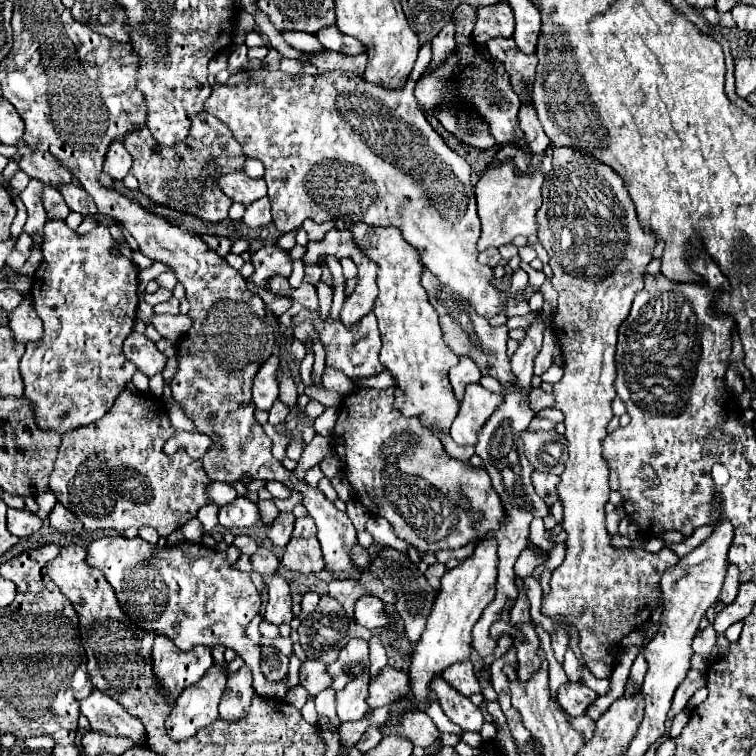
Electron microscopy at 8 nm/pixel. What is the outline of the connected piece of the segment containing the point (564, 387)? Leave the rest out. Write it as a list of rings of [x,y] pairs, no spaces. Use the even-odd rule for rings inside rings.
[[[554,148],[554,168],[546,174],[542,186],[544,202],[538,210],[538,240],[550,254],[550,266],[554,270],[552,286],[558,292],[558,306],[554,310],[554,322],[557,323],[556,338],[562,348],[564,358],[564,376],[554,384],[556,408],[560,408],[566,416],[566,440],[568,440],[568,460],[564,472],[560,474],[558,494],[564,502],[564,522],[562,528],[568,532],[566,540],[566,558],[552,572],[550,578],[550,594],[544,596],[540,612],[554,620],[556,630],[551,634],[551,645],[556,660],[562,665],[566,648],[570,644],[570,634],[566,626],[574,626],[580,636],[580,652],[586,668],[596,678],[610,678],[614,670],[616,656],[608,654],[608,642],[620,642],[622,636],[638,630],[652,610],[658,606],[658,582],[666,568],[676,566],[680,560],[670,548],[662,548],[660,552],[648,552],[642,548],[616,550],[610,544],[606,520],[604,520],[604,504],[610,496],[608,486],[608,464],[602,458],[602,438],[606,436],[606,426],[612,420],[612,400],[614,392],[614,352],[616,352],[616,336],[620,322],[628,316],[632,306],[632,298],[644,286],[642,276],[646,272],[648,262],[652,260],[652,248],[656,244],[656,236],[644,230],[638,222],[634,204],[626,192],[622,178],[604,162],[594,156],[588,156],[574,148]]]

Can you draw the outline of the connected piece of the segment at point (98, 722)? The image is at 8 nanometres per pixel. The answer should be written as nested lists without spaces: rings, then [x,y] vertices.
[[[92,690],[90,696],[80,700],[80,712],[88,718],[92,730],[112,736],[126,736],[134,742],[144,734],[142,722],[132,718],[114,698],[108,698],[100,690]]]

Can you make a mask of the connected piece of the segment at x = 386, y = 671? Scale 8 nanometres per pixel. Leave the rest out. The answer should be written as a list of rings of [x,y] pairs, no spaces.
[[[392,666],[380,668],[378,676],[370,680],[370,696],[366,698],[370,710],[388,706],[408,692],[408,674]]]

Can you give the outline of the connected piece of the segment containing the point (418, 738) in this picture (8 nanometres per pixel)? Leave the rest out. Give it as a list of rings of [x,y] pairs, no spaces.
[[[414,710],[404,714],[404,722],[400,722],[400,726],[396,726],[396,730],[388,730],[386,726],[382,726],[382,734],[400,734],[412,740],[414,746],[422,746],[428,748],[434,742],[438,742],[440,732],[434,726],[434,722],[428,718],[426,712],[422,710]]]

